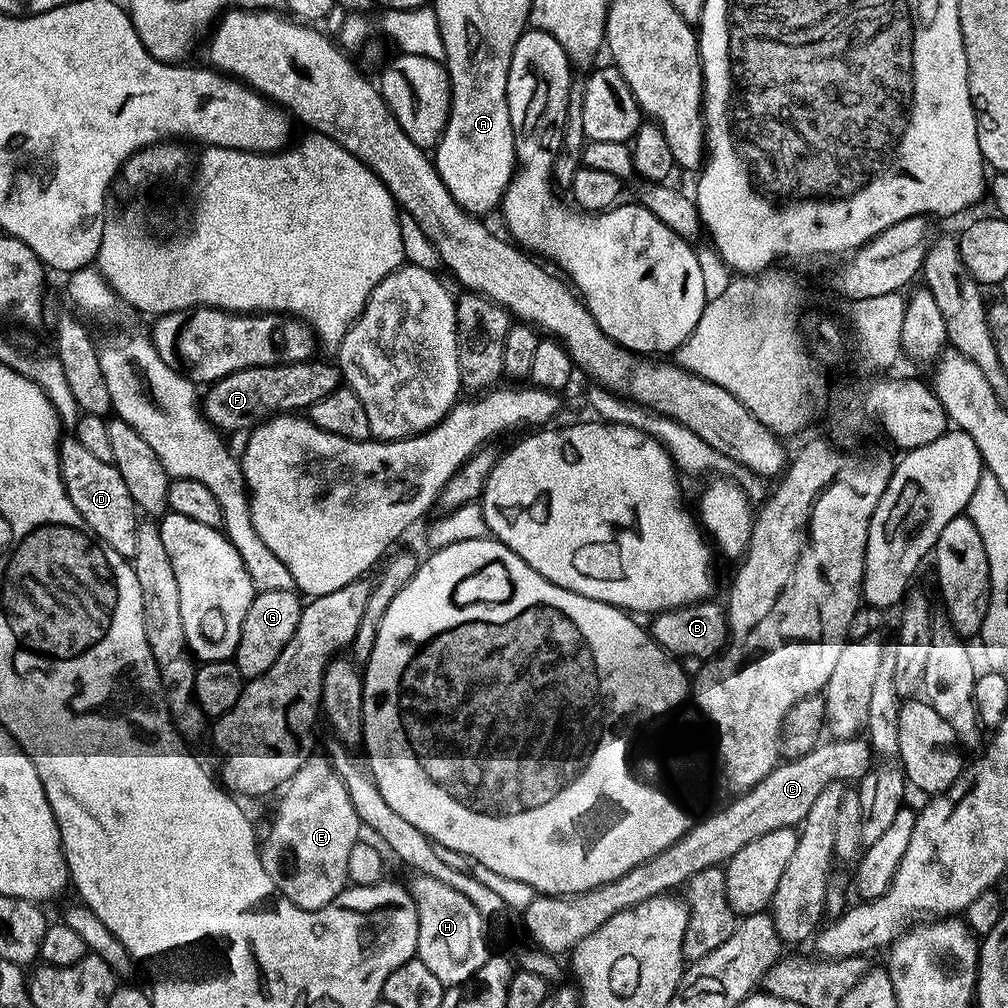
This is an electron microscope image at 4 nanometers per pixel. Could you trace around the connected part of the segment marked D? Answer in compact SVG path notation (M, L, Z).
M61 439L58 444L60 453L60 480L64 484L74 510L90 526L90 530L106 546L110 546L118 555L130 558L136 549L136 525L138 509L122 482L122 474L107 459L99 460L90 449L76 440Z

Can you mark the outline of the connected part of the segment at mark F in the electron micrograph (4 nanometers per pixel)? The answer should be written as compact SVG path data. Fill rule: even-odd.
M320 359L238 370L226 378L217 380L215 384L205 391L208 392L205 396L203 393L202 415L213 428L221 433L241 432L241 434L244 434L255 428L258 422L263 422L277 414L296 414L301 410L307 410L311 404L326 398L326 394L330 394L334 389L341 387L342 384L339 367L335 363L327 364L326 361Z

